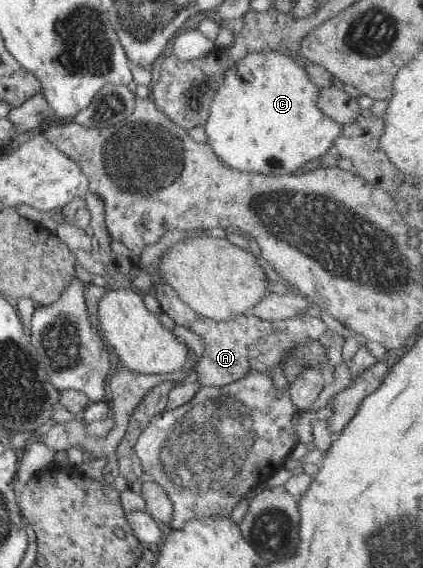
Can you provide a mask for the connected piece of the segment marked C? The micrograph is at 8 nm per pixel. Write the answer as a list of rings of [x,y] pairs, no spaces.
[[[264,50],[262,52],[250,52],[246,53],[245,56],[238,60],[234,66],[231,66],[224,77],[224,82],[220,85],[220,89],[214,95],[214,98],[211,100],[210,112],[208,115],[208,120],[204,124],[204,131],[208,140],[206,144],[212,150],[212,153],[216,155],[222,163],[226,163],[228,167],[232,167],[233,170],[242,171],[242,172],[252,172],[258,175],[262,174],[271,174],[271,175],[282,175],[282,174],[293,174],[298,169],[302,168],[304,164],[312,161],[313,159],[319,159],[320,156],[323,156],[328,152],[328,150],[334,150],[334,139],[336,139],[343,132],[342,125],[336,123],[324,115],[322,111],[318,108],[318,94],[320,94],[320,89],[316,87],[310,77],[308,72],[304,70],[305,67],[296,63],[292,60],[290,56],[282,54],[281,51],[276,50]]]

